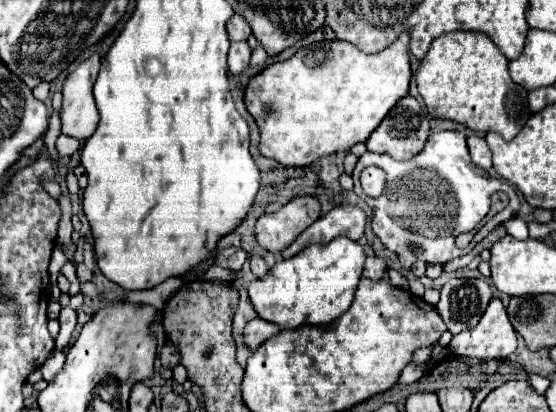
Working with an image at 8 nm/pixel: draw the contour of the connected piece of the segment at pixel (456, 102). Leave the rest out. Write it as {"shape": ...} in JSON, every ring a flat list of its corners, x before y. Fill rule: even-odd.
{"shape":[[459,30,433,40,415,80,433,118,453,120,475,132,497,132,503,140,511,140,527,124,531,112,527,90,511,80,507,64,509,60,485,34]]}

